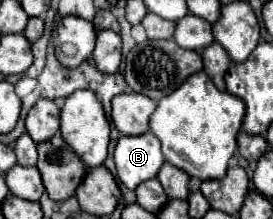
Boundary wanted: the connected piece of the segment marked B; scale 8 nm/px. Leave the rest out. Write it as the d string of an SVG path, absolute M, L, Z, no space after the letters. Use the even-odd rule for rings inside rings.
M148 131L138 137L120 137L114 151L114 161L120 181L128 189L136 189L142 181L156 177L166 159L158 137Z

